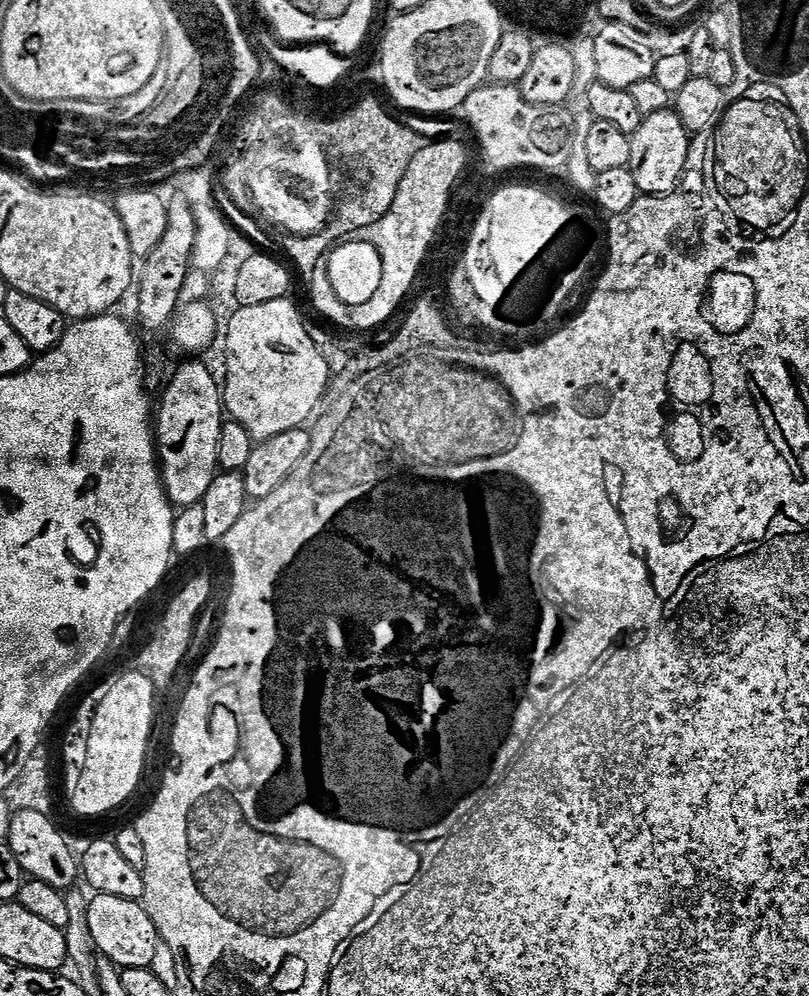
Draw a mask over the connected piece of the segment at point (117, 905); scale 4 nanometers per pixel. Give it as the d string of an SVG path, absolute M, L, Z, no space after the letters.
M96 894L88 901L88 917L90 918L90 934L96 943L97 953L103 959L112 960L121 970L125 968L150 968L154 960L154 952L162 941L156 932L150 914L144 909L141 901L114 898L110 894Z

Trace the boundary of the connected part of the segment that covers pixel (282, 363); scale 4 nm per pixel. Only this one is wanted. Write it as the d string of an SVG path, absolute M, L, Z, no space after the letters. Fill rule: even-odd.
M286 299L262 302L262 306L237 307L224 336L229 360L229 377L222 386L224 407L231 419L250 430L256 442L274 438L286 430L305 427L309 423L307 420L313 419L312 411L321 407L324 391L328 389L330 373L326 362L307 334L305 318L300 317L292 303L291 299Z

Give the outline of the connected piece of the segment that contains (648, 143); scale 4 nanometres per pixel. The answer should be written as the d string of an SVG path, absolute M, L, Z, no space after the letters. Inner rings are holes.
M674 110L645 116L642 126L638 126L638 130L632 135L630 150L630 169L640 194L666 196L681 187L680 175L688 164L688 140L690 134L682 118Z

